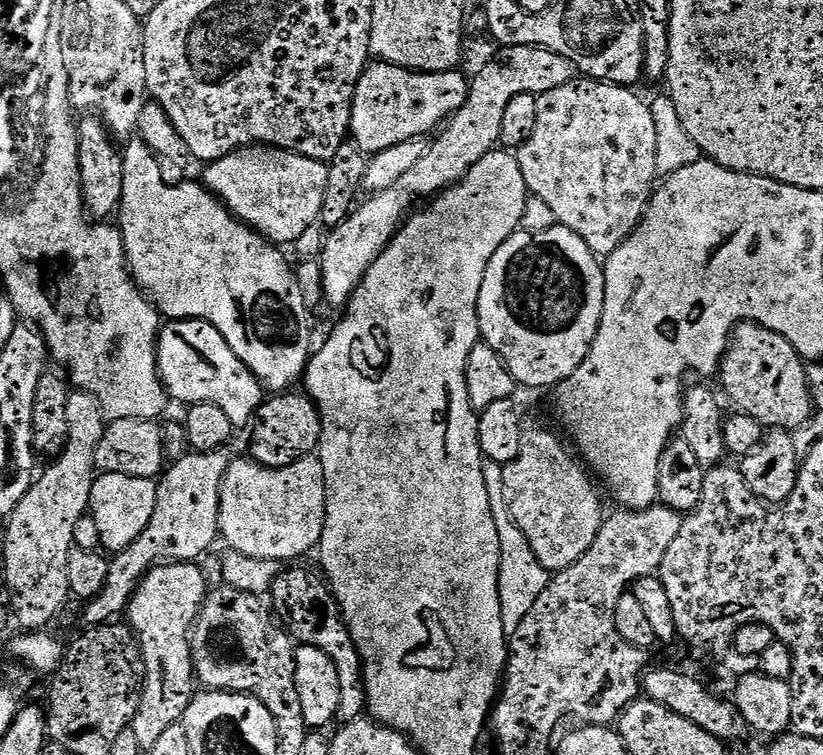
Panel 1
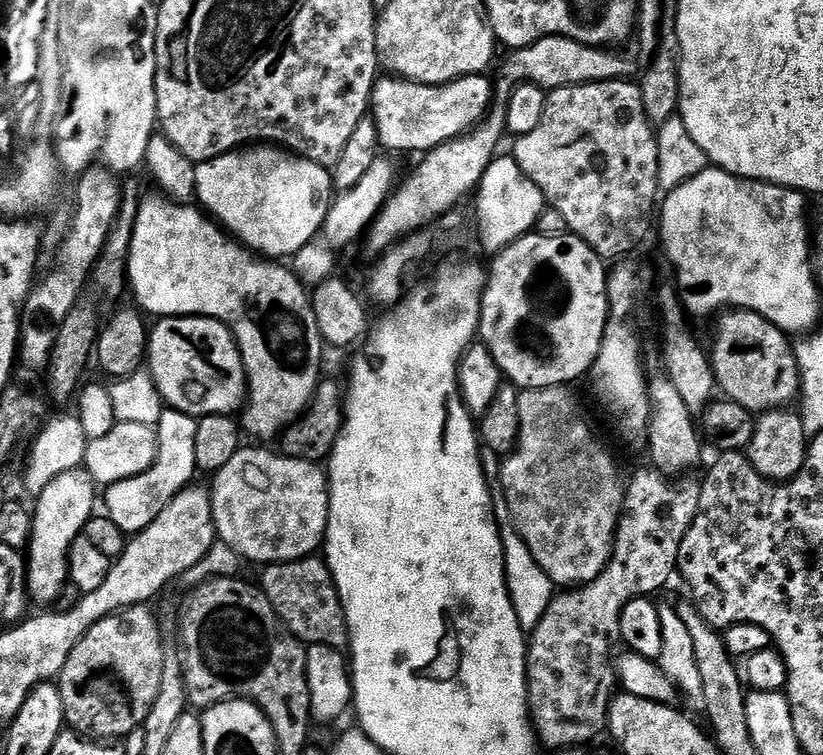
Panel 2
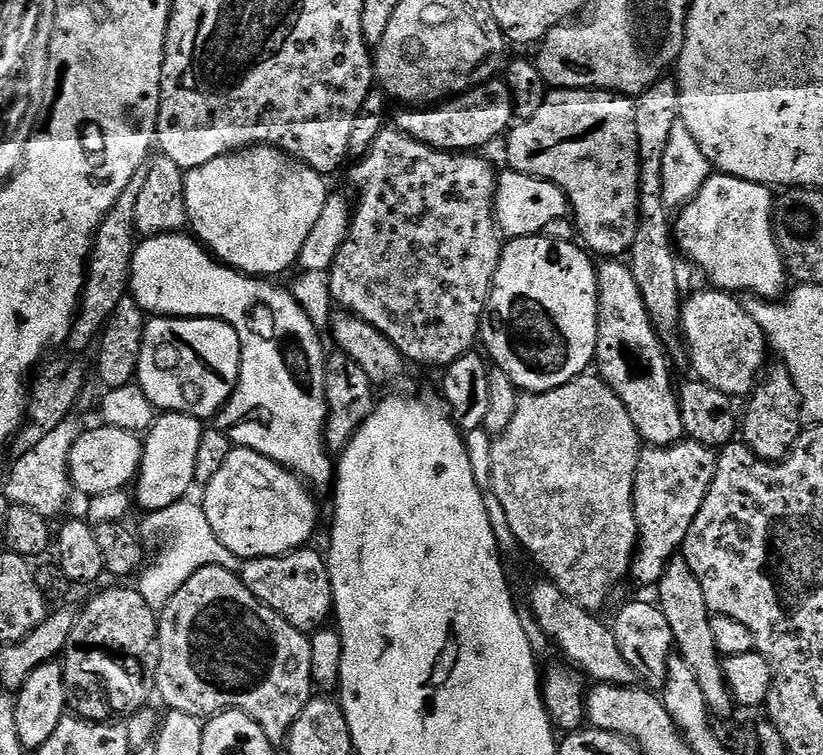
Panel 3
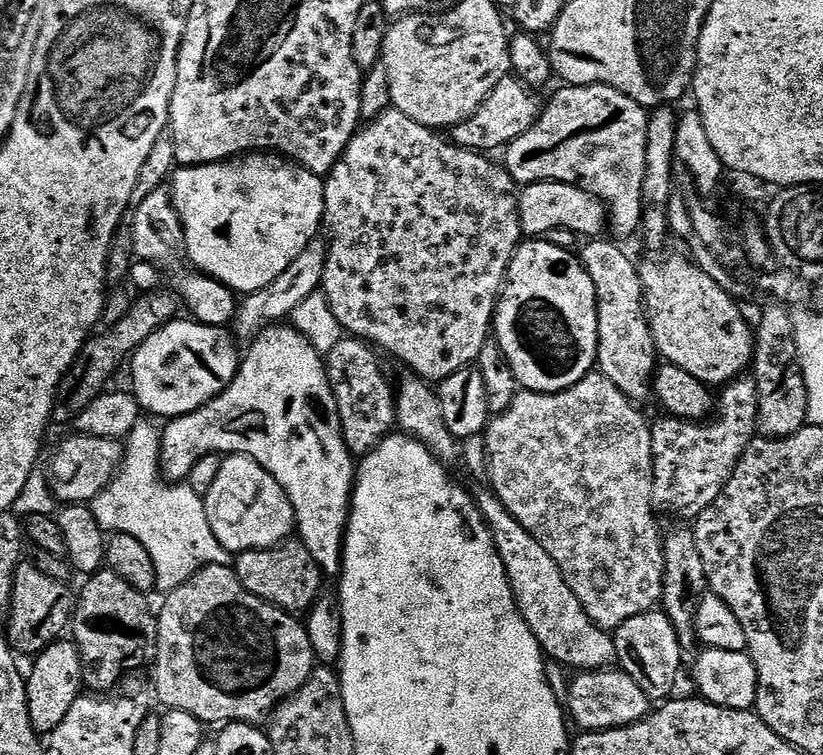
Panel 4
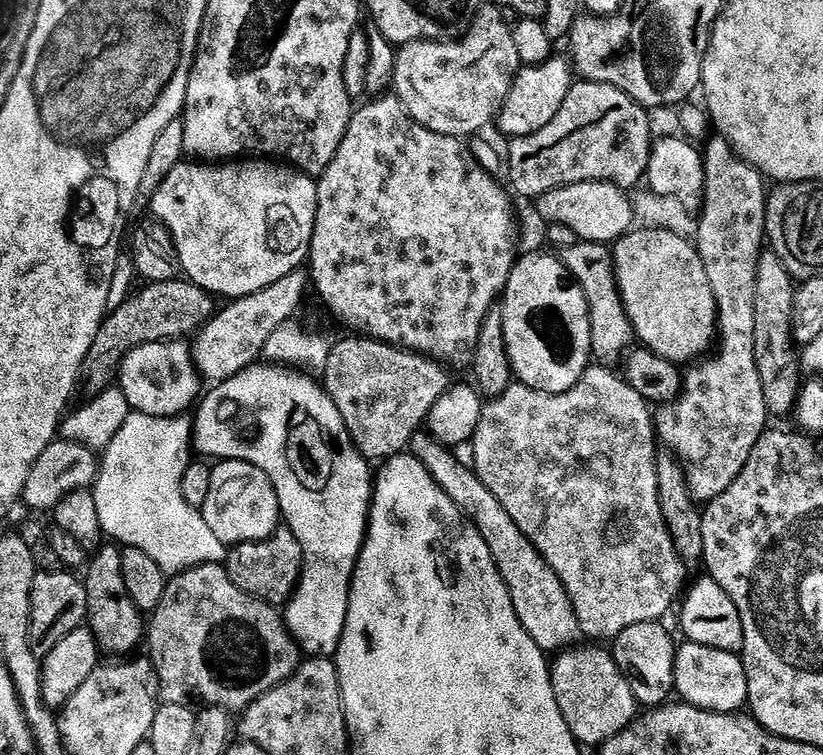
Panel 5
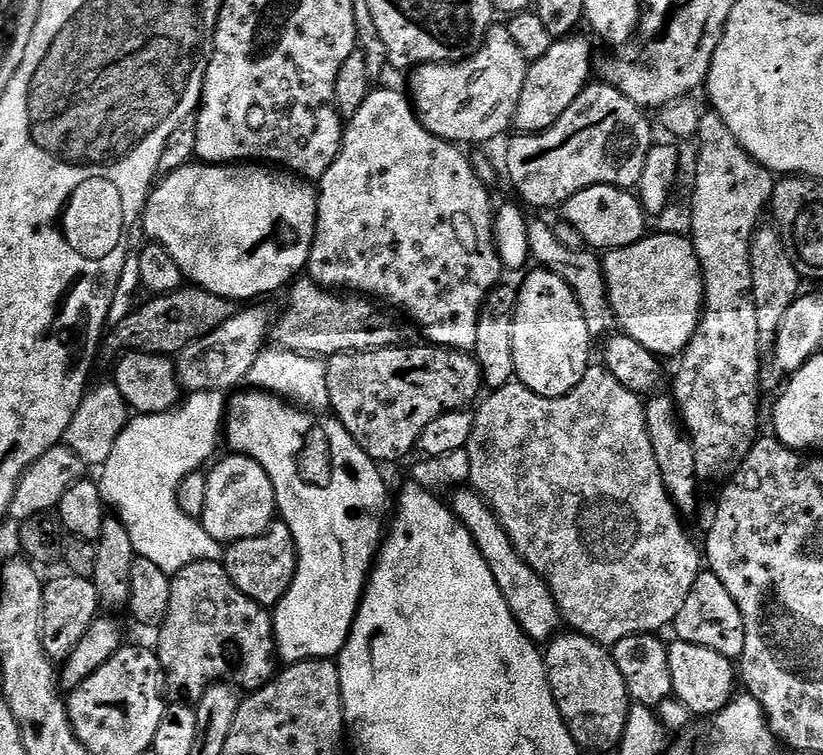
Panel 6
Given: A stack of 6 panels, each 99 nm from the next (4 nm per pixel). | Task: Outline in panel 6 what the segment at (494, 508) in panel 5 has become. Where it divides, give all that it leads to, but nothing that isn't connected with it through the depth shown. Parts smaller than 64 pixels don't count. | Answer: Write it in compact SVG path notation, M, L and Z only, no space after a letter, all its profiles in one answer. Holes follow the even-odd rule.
M464 486L453 491L452 494L450 507L456 513L457 520L466 526L466 530L470 530L478 550L482 550L482 558L486 558L490 566L490 574L494 574L498 582L498 590L502 590L506 598L506 606L510 606L518 626L531 640L551 641L557 635L556 627L561 627L562 617L559 608L556 607L556 599L552 596L550 586L520 557L518 550L512 544L512 539L500 525L499 518L479 492Z

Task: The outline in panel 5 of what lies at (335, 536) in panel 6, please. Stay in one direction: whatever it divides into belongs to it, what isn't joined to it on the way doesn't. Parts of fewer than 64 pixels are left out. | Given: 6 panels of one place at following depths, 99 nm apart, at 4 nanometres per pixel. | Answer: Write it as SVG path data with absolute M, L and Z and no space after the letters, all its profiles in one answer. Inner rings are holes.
M257 362L251 368L234 374L234 378L219 381L213 387L216 389L208 397L205 395L195 409L195 412L197 412L196 416L194 415L194 423L192 425L192 443L195 451L198 450L204 455L201 457L211 458L216 462L221 460L241 460L250 466L258 466L258 470L262 470L262 474L266 474L266 478L270 478L274 490L278 494L280 515L283 523L294 534L294 538L298 538L298 546L302 546L302 554L304 555L304 573L300 575L300 584L296 587L296 593L292 595L292 599L288 601L283 609L284 623L287 624L288 631L292 633L292 637L300 645L301 653L307 654L312 658L332 658L336 655L340 639L344 633L348 603L350 602L352 575L364 545L364 538L368 535L368 509L372 506L374 472L373 469L368 469L371 468L369 461L365 460L363 454L354 446L354 442L346 430L346 422L342 422L342 414L338 414L338 406L334 406L334 402L317 381L315 384L310 377L303 376L300 372L303 371L297 370L292 366L281 366L276 362Z

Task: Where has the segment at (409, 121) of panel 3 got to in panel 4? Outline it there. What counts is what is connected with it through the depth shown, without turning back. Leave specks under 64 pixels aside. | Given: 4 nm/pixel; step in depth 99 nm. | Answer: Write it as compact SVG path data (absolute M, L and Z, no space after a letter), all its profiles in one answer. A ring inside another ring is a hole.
M513 75L502 78L498 86L478 106L478 110L466 122L459 124L457 128L451 129L451 143L458 145L459 148L468 148L472 152L481 154L492 154L492 151L503 150L516 141L519 136L526 134L530 126L540 117L542 111L542 100L539 100L537 93L528 88Z

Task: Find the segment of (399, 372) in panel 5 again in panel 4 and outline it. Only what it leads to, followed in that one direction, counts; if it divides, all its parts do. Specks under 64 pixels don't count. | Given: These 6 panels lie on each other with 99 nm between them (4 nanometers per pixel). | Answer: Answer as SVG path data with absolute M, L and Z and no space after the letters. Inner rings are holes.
M345 338L326 354L328 381L338 406L342 438L353 457L363 458L379 446L396 424L394 392L380 373L381 357L365 341Z

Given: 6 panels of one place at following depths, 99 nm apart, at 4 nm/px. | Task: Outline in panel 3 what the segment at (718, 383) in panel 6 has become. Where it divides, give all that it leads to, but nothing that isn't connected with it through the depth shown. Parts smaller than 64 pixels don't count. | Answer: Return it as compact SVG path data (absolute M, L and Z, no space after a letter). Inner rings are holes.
M683 439L669 448L644 446L640 449L640 466L634 486L634 512L640 527L636 555L632 557L631 579L640 584L659 585L672 557L683 549L686 534L706 502L706 494L718 470L717 449Z

